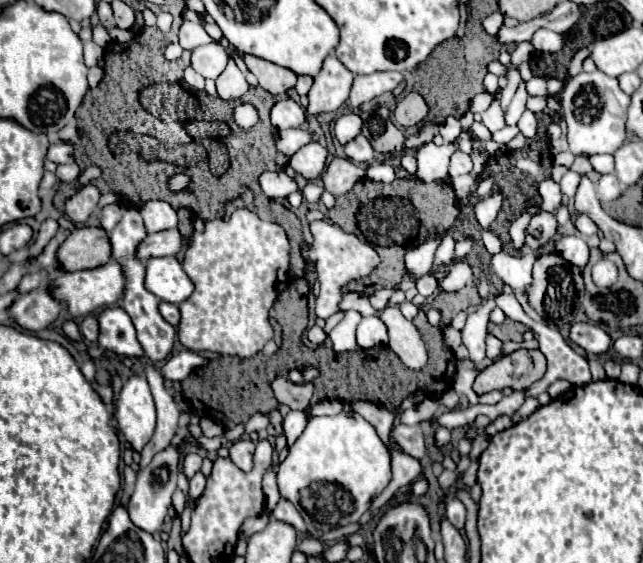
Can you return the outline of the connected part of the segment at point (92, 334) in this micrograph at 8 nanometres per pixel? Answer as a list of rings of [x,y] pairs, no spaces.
[[[90,314],[90,316],[86,316],[86,318],[82,320],[82,323],[80,324],[80,331],[84,339],[87,341],[97,341],[99,335],[99,325],[94,314]]]

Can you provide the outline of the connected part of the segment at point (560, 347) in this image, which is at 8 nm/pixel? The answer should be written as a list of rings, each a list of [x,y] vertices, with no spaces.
[[[530,322],[532,330],[538,334],[540,350],[548,360],[548,372],[540,382],[534,384],[534,388],[528,390],[528,396],[538,396],[544,392],[554,380],[568,380],[572,386],[584,386],[590,382],[590,368],[586,358],[576,354],[566,340],[560,336],[558,330],[540,324],[540,322]]]

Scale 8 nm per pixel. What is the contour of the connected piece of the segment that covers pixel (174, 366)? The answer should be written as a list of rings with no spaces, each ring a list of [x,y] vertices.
[[[182,350],[178,354],[172,354],[160,368],[162,378],[166,380],[184,380],[194,368],[200,368],[202,364],[206,364],[206,358],[202,354],[190,352],[190,350]]]

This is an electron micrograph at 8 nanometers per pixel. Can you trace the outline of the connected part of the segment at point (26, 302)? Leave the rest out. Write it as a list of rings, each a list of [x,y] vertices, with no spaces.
[[[44,286],[16,298],[10,306],[10,316],[14,318],[14,322],[30,332],[44,330],[56,320],[58,312],[58,304],[54,304],[54,298],[50,296],[50,292],[46,292]]]

